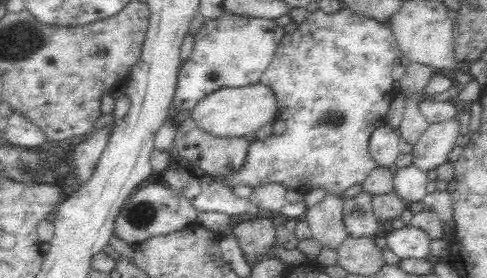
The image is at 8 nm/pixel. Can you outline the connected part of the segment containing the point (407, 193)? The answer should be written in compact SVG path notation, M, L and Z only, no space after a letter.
M414 163L398 168L392 174L392 186L394 192L403 198L408 204L421 201L428 190L428 178L431 175L414 166Z

